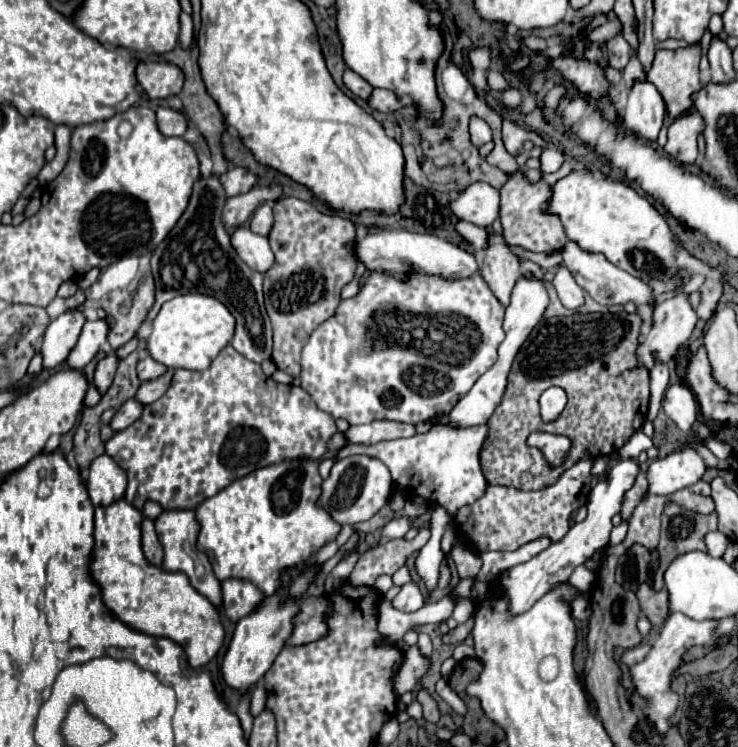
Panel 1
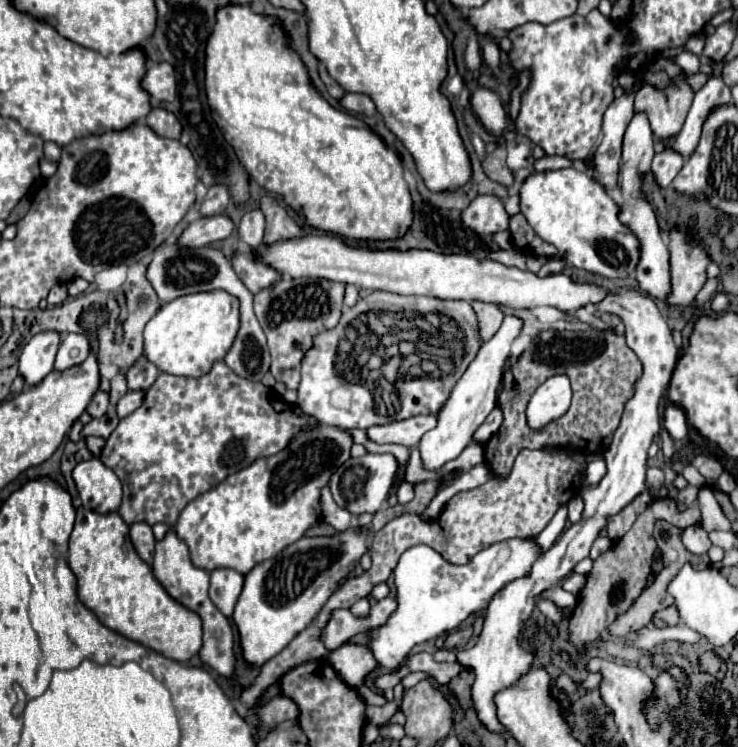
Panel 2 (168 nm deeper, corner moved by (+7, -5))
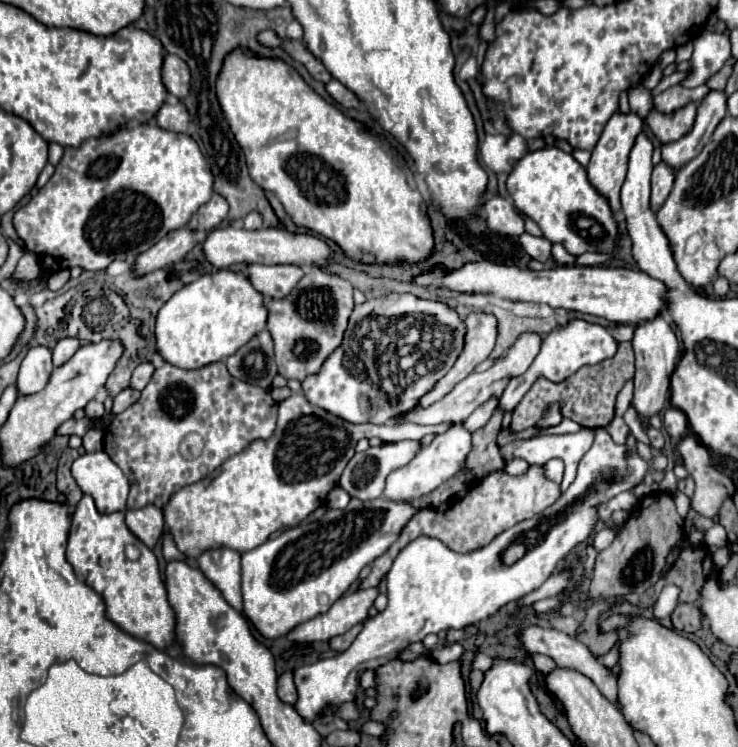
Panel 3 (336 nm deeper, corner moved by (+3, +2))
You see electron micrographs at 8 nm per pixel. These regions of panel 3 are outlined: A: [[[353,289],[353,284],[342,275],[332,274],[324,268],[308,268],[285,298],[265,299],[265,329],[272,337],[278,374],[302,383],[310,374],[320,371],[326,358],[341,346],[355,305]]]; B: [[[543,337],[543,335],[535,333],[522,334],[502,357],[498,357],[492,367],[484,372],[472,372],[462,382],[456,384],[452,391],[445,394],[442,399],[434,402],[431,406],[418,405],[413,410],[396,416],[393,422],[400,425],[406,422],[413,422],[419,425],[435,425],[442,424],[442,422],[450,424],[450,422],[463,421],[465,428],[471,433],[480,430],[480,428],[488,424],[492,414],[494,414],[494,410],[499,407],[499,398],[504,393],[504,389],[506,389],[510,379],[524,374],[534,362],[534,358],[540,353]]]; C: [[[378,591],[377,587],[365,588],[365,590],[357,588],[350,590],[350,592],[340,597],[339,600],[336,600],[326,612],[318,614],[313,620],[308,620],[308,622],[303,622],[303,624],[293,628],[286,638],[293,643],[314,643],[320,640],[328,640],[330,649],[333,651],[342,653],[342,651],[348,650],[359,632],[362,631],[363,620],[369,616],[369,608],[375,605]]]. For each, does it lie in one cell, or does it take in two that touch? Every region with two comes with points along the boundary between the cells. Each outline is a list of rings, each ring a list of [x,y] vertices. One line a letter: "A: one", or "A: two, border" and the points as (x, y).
A: one
B: two, border (498, 398), (496, 396), (490, 397), (462, 420)
C: two, border (361, 623), (355, 623), (345, 632), (335, 635), (329, 641)

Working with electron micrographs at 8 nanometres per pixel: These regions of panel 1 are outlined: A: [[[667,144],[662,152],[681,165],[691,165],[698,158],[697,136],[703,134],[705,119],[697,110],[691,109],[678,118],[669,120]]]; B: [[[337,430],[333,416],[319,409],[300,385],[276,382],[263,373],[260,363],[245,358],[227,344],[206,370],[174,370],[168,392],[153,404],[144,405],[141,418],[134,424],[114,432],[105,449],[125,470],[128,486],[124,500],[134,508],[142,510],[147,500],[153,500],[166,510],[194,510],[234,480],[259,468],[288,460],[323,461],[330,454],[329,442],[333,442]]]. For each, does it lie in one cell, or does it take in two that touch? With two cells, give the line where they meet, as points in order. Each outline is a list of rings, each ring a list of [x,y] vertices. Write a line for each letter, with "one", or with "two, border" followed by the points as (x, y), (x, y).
A: one
B: one

